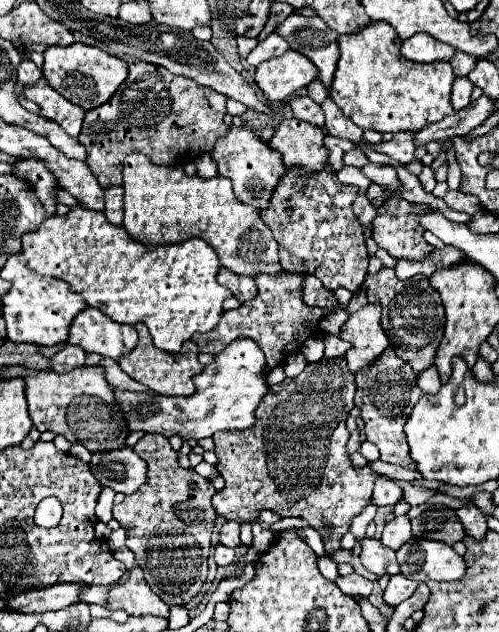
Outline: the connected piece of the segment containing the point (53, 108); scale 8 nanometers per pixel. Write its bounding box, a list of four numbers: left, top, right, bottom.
[22,78,84,136]

